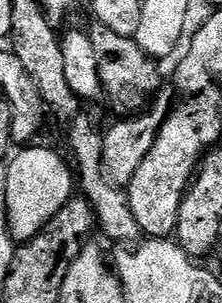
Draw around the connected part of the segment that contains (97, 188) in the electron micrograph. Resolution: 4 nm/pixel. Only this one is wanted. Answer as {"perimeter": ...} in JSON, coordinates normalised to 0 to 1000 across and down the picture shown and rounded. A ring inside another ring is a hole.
{"perimeter":[[[347,370],[306,413],[306,479],[324,488],[320,528],[333,535],[338,568],[351,574],[356,634],[414,673],[432,703],[432,736],[446,766],[468,766],[523,802],[613,802],[635,792],[640,772],[622,749],[622,723],[604,723],[604,696],[577,680],[572,634],[518,607],[491,584],[491,564],[464,538],[468,439],[432,416],[432,399],[387,376]],[[342,528],[342,545],[338,531]],[[360,568],[360,571],[356,571]]]}

